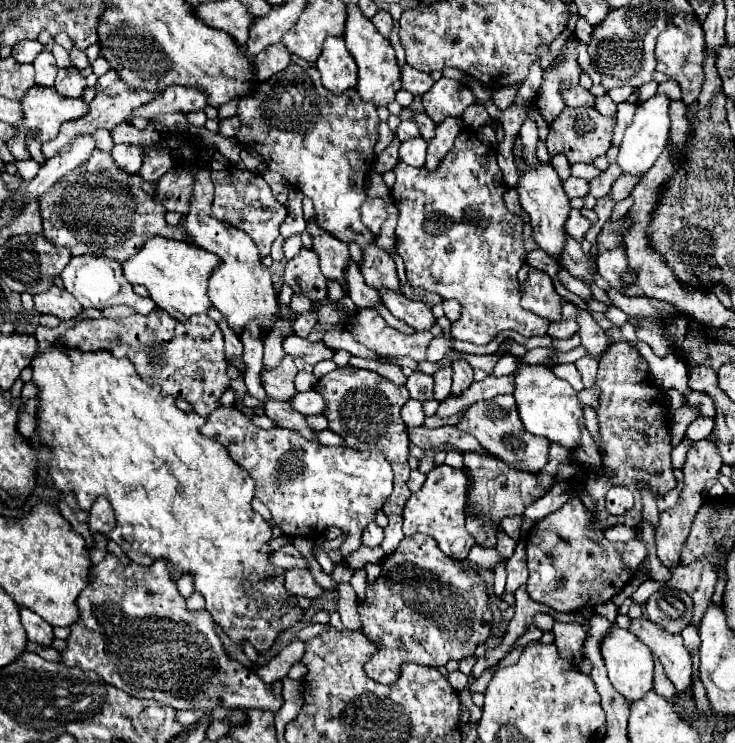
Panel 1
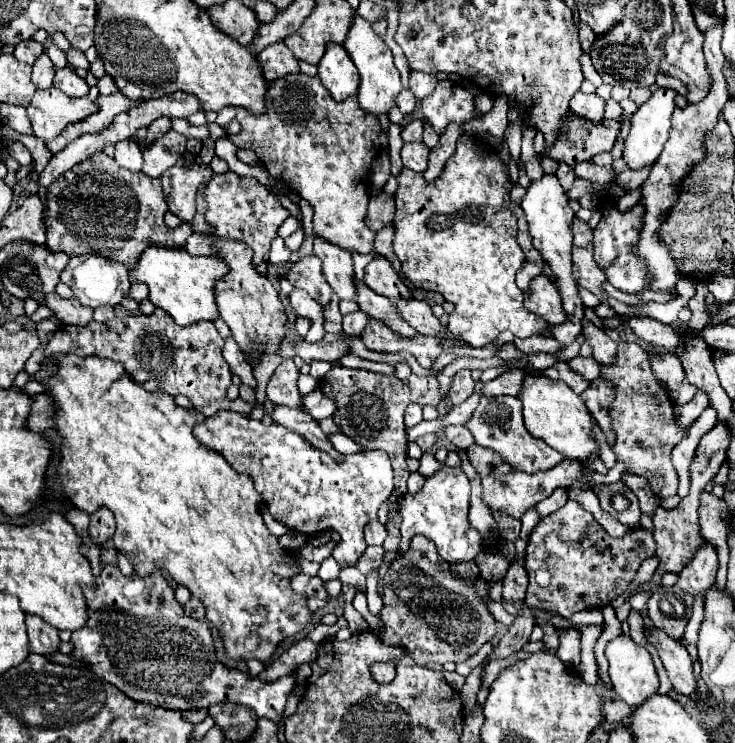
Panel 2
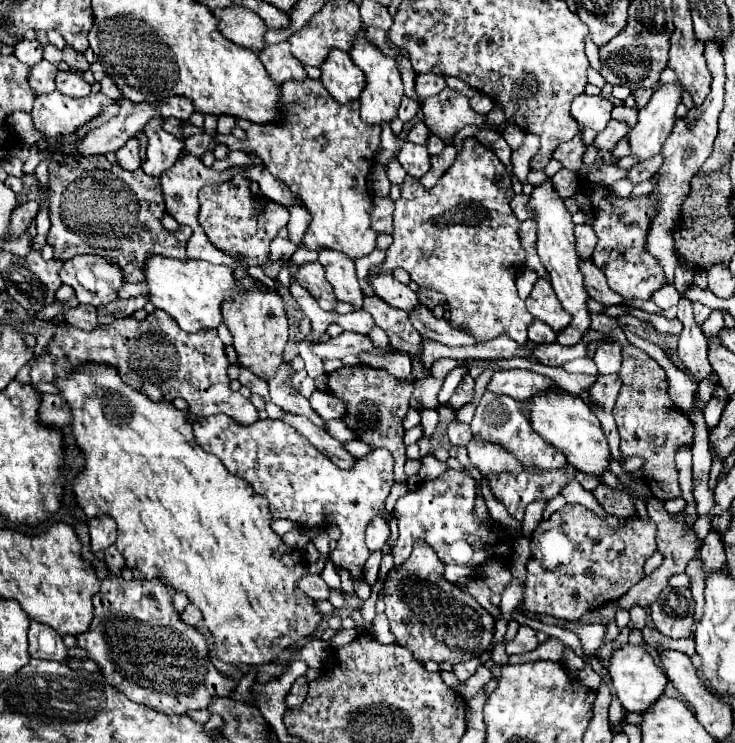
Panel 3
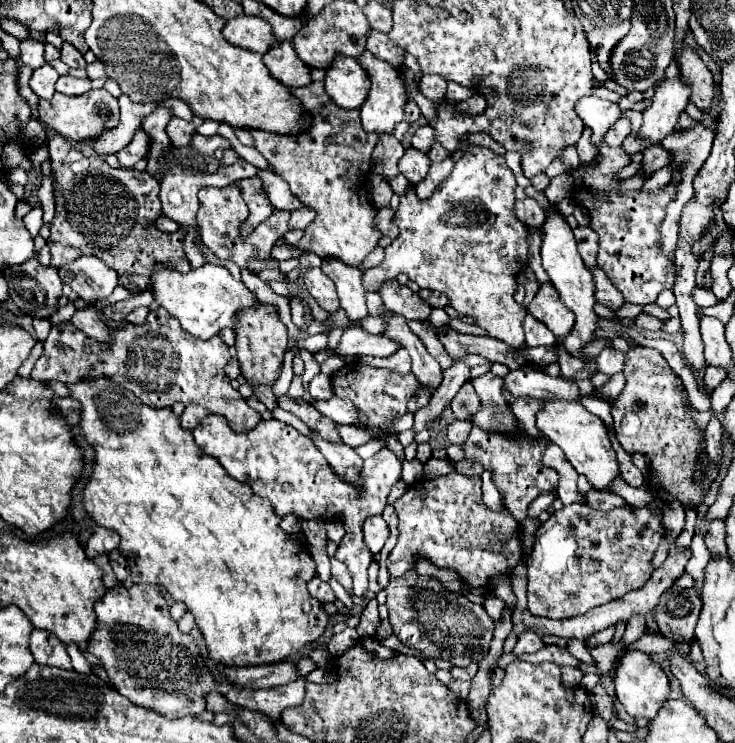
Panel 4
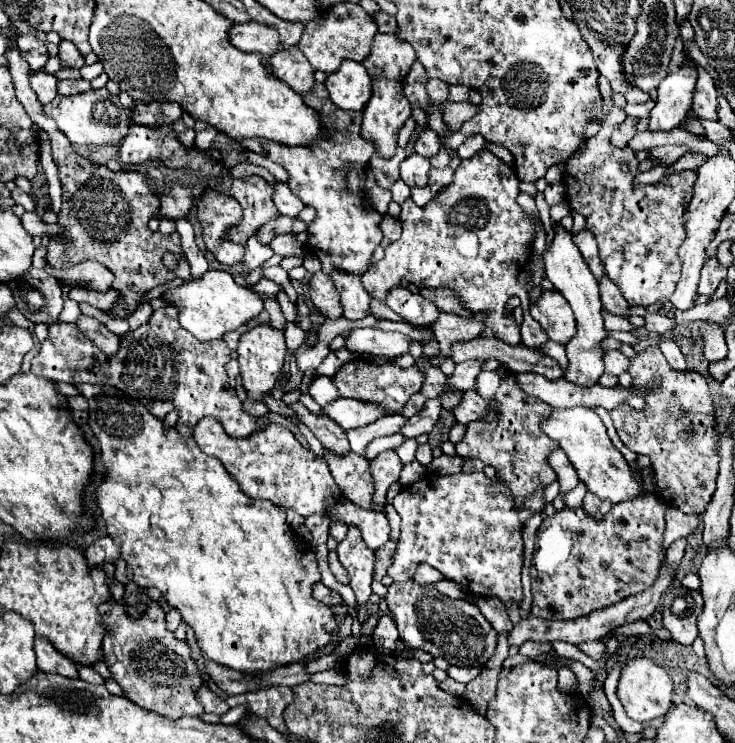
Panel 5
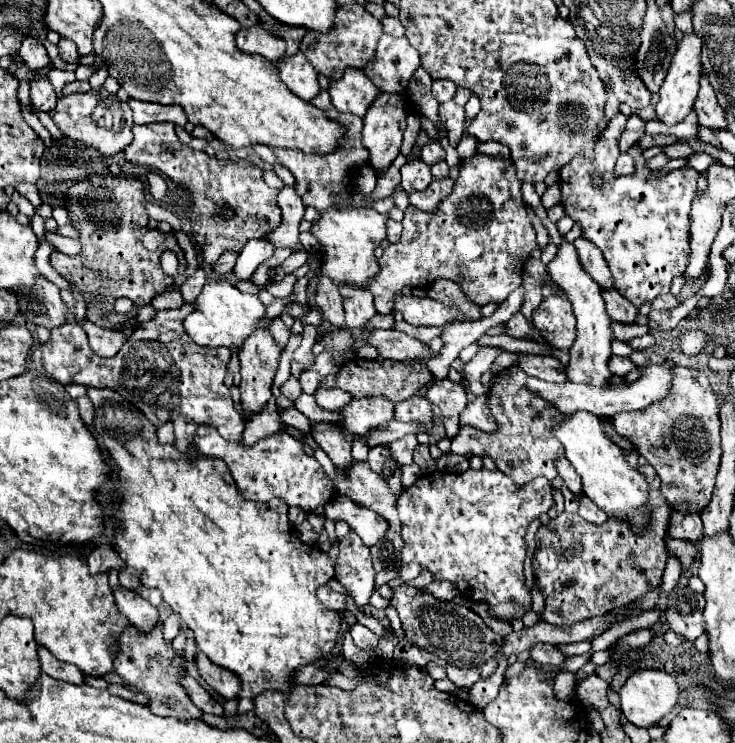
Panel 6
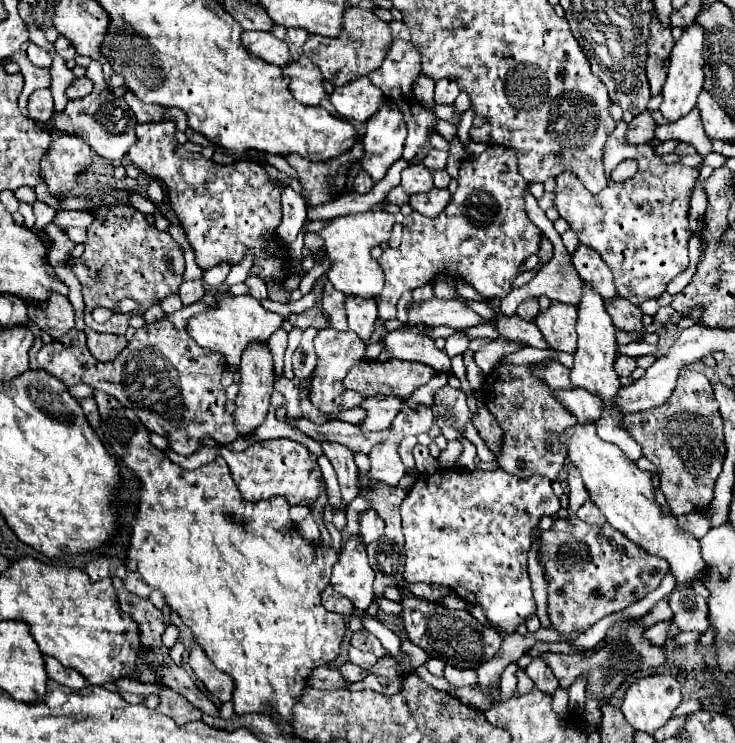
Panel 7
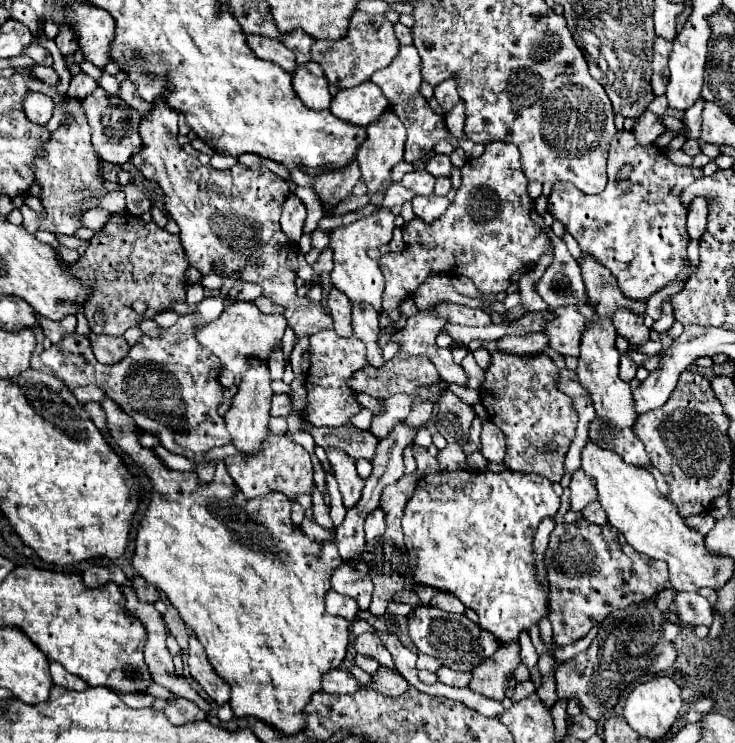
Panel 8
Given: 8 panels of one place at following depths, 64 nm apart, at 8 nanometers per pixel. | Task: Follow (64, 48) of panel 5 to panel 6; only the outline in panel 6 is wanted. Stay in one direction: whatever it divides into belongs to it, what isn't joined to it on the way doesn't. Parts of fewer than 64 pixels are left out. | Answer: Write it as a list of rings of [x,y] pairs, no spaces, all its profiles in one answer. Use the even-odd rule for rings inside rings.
[[[60,38],[60,42],[58,42],[58,52],[60,52],[60,58],[62,58],[64,62],[78,62],[76,44],[72,44],[72,40]]]

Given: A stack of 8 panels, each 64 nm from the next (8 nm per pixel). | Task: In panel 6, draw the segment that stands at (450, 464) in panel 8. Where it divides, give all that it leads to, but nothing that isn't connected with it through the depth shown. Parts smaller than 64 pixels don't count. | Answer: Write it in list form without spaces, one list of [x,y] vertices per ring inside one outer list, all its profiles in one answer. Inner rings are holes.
[[[516,366],[494,374],[486,398],[490,412],[498,422],[498,432],[494,432],[492,436],[484,436],[484,432],[476,432],[474,428],[462,426],[458,436],[452,440],[450,454],[490,454],[496,462],[496,468],[502,470],[506,476],[512,476],[516,484],[526,484],[538,476],[554,480],[558,476],[556,460],[564,456],[564,448],[552,436],[552,428],[564,422],[564,414],[558,408],[554,408],[554,404],[548,404],[542,396],[532,392],[526,380],[526,372],[522,372]]]

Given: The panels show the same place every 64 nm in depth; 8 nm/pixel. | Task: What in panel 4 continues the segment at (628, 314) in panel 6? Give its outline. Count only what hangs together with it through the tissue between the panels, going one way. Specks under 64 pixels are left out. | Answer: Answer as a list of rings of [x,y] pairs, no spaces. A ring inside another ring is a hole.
[[[592,270],[594,274],[594,282],[596,282],[596,300],[604,306],[608,306],[610,310],[618,310],[624,306],[624,298],[620,296],[620,290],[608,280],[608,276],[604,276],[604,272]]]

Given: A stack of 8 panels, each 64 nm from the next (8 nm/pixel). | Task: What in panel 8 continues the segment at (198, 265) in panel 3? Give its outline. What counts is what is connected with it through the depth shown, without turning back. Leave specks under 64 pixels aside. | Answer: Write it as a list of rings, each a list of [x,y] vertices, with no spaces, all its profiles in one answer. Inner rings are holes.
[[[234,302],[234,306],[222,312],[220,320],[214,320],[212,324],[206,324],[204,328],[196,328],[196,338],[202,346],[212,350],[220,358],[222,368],[234,374],[242,374],[248,370],[250,358],[268,362],[272,350],[282,344],[286,326],[288,322],[284,314],[262,314],[252,302]]]

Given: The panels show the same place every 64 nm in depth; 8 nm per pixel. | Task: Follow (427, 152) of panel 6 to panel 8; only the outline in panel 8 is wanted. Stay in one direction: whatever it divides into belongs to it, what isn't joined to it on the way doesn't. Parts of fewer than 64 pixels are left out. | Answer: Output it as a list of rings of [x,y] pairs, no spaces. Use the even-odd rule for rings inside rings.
[[[434,154],[430,158],[430,162],[426,164],[426,170],[438,178],[438,176],[448,176],[450,178],[450,172],[452,172],[452,164],[450,164],[450,158],[448,156],[442,156],[442,154]]]

